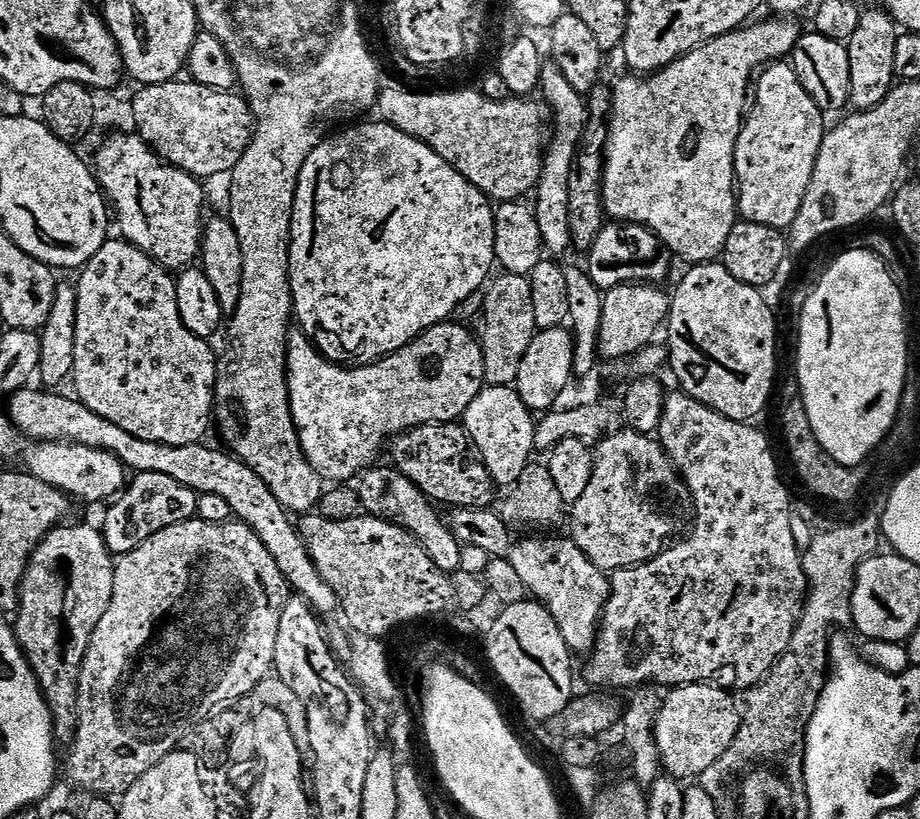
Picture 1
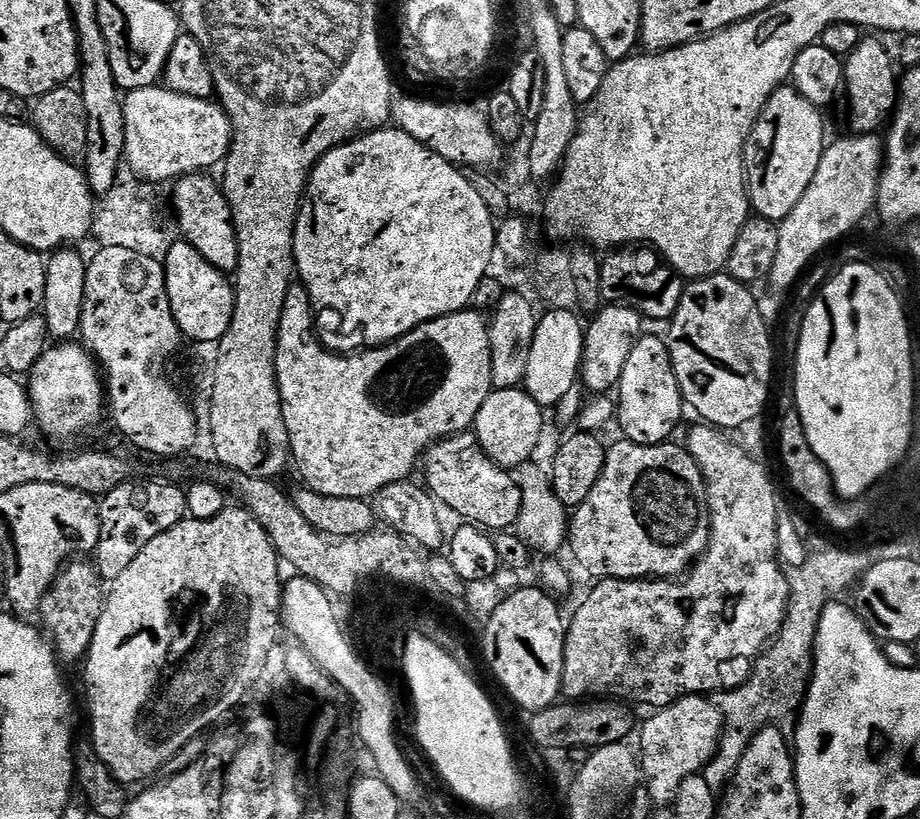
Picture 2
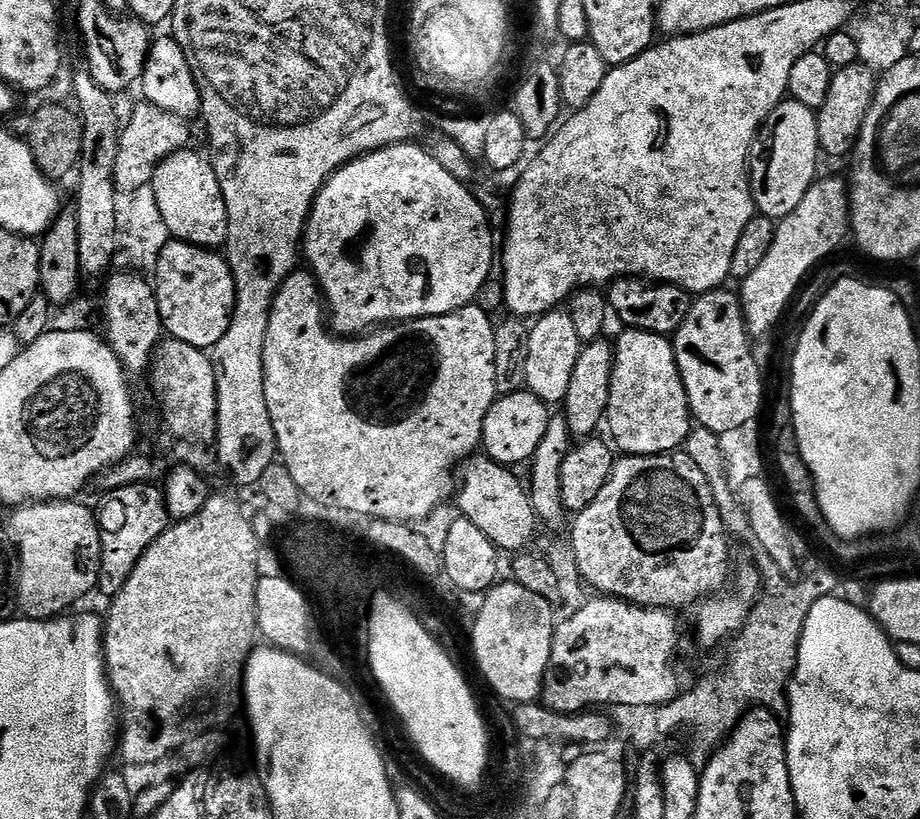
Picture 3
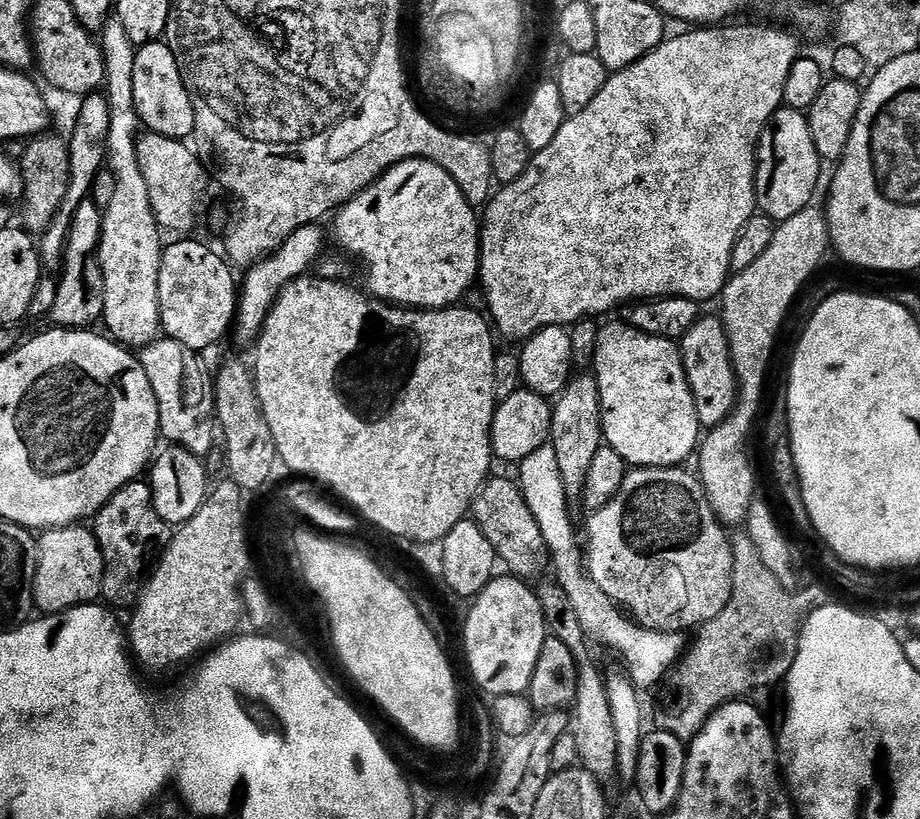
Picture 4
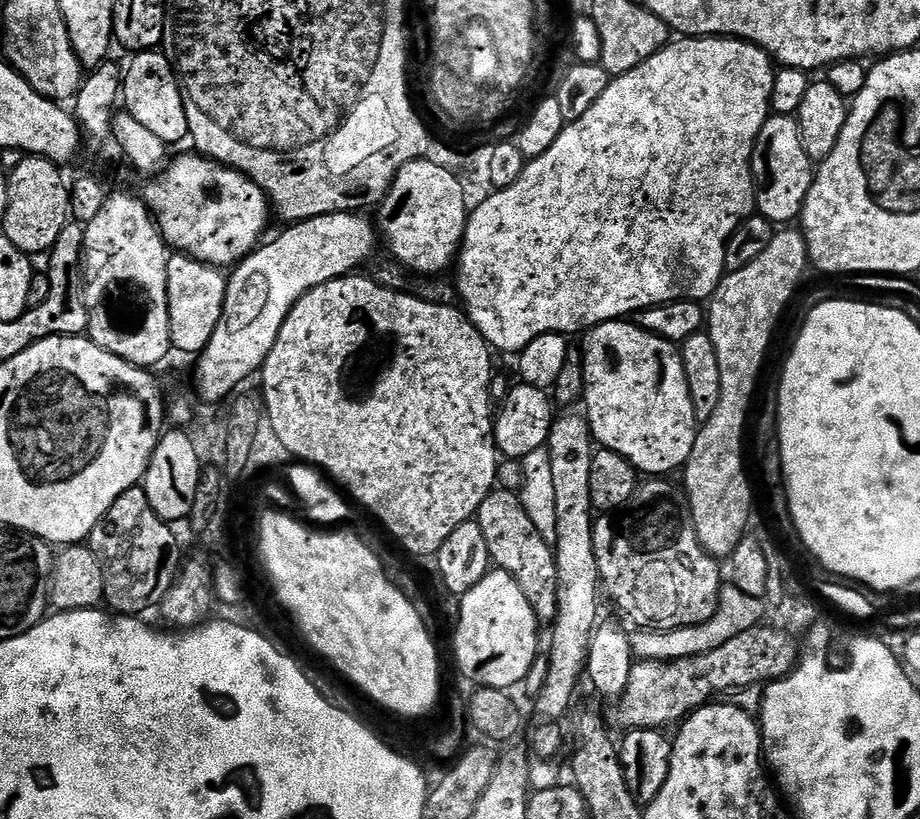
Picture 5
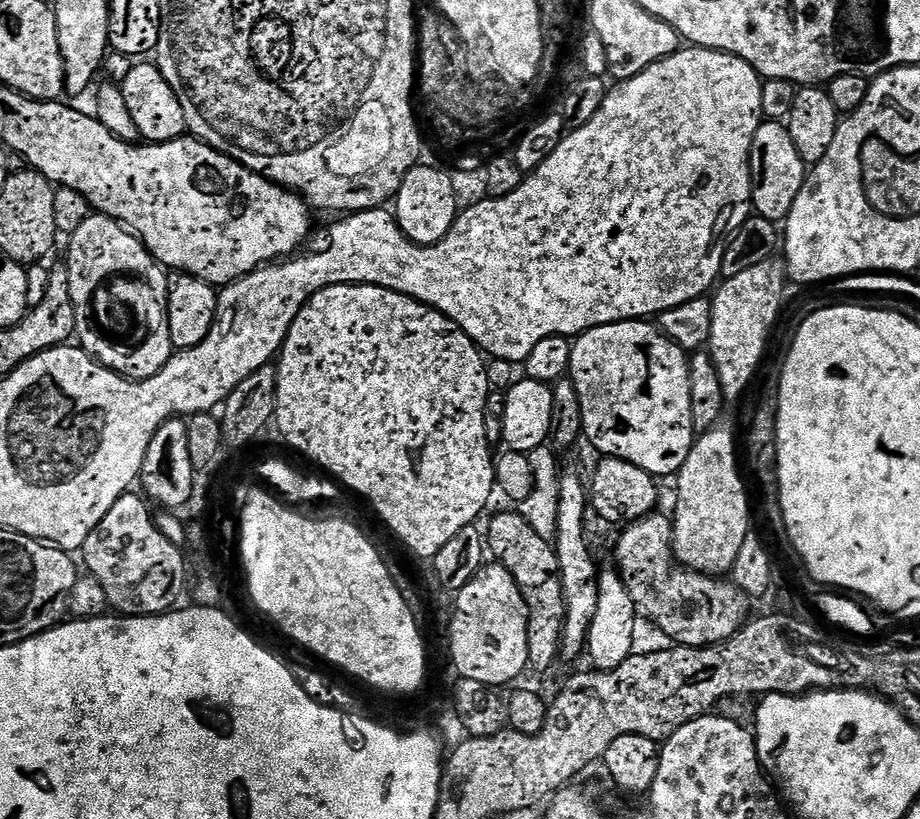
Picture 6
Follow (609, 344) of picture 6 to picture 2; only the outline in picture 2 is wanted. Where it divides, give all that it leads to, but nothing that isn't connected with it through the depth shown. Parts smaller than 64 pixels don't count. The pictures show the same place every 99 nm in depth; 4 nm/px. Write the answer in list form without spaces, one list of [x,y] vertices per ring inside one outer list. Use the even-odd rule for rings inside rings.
[[[641,335],[636,341],[630,358],[626,358],[626,370],[618,385],[618,411],[624,439],[635,444],[662,444],[676,428],[680,415],[686,412],[684,398],[680,394],[678,378],[674,374],[667,343],[656,336]]]

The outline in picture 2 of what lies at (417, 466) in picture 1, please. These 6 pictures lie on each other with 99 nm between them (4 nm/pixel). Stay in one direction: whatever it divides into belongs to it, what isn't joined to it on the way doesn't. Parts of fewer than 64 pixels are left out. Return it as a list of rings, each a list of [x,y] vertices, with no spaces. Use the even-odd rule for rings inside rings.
[[[471,431],[459,432],[433,444],[423,457],[422,468],[423,464],[423,483],[428,491],[445,509],[457,512],[464,519],[461,521],[492,534],[515,529],[526,492],[513,481],[509,469],[501,468],[485,454]]]

